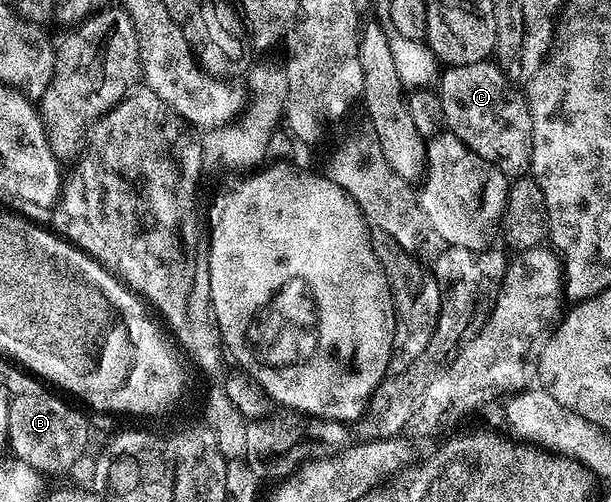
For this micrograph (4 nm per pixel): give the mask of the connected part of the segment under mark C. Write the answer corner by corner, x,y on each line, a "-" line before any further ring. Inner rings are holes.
488,60
486,62
478,62
477,64
465,64
464,66
453,66
444,69
441,77
437,82
437,93
441,100
441,108
445,112
445,126
450,133
456,134
458,138
469,147
473,152
477,152
477,156
481,156
481,160
489,160
489,164
493,164
493,168
500,170
502,174
506,174
508,179
514,180
524,177
530,171
531,157
533,156
533,116
527,107
526,97
521,93
514,81
504,74
503,70
494,61

